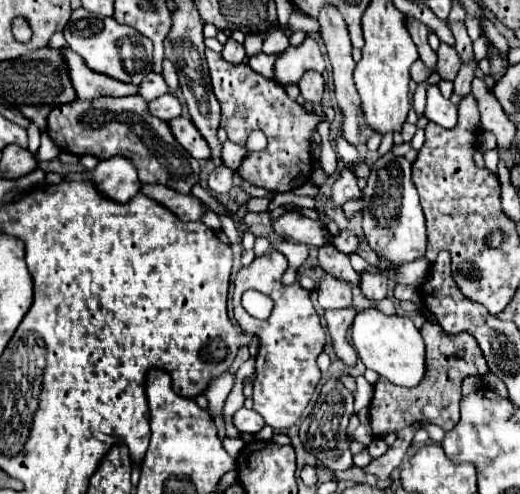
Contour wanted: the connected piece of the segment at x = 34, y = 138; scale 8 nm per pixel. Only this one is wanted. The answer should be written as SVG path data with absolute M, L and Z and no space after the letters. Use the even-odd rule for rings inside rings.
M32 121L26 130L28 134L28 149L36 156L40 146L41 132Z

